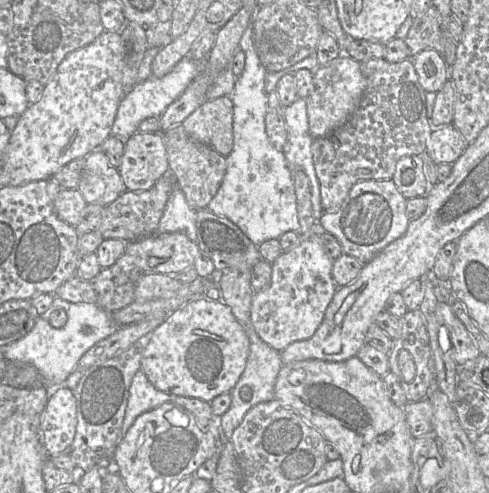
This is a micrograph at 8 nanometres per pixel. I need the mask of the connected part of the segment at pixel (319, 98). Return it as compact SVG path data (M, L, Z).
M342 54L314 70L313 90L306 99L309 128L314 138L325 137L342 127L358 109L366 89L361 63Z

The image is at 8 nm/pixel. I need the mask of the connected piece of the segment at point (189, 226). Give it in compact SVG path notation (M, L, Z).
M175 187L160 219L158 233L181 232L197 243L197 211L189 206L180 188Z

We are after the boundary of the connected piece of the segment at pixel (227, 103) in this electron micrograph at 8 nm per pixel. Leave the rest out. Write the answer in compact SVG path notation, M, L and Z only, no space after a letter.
M231 96L207 100L182 123L194 140L227 157L233 150L233 113Z

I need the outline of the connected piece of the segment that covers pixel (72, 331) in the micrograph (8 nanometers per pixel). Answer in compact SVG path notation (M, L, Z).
M55 297L50 310L63 309L67 314L67 322L62 328L54 328L49 323L49 312L37 319L33 329L22 339L1 347L5 359L10 365L28 365L39 375L40 384L54 389L62 386L70 373L77 367L81 357L96 343L113 334L119 326L115 324L111 314L96 304L71 303Z

